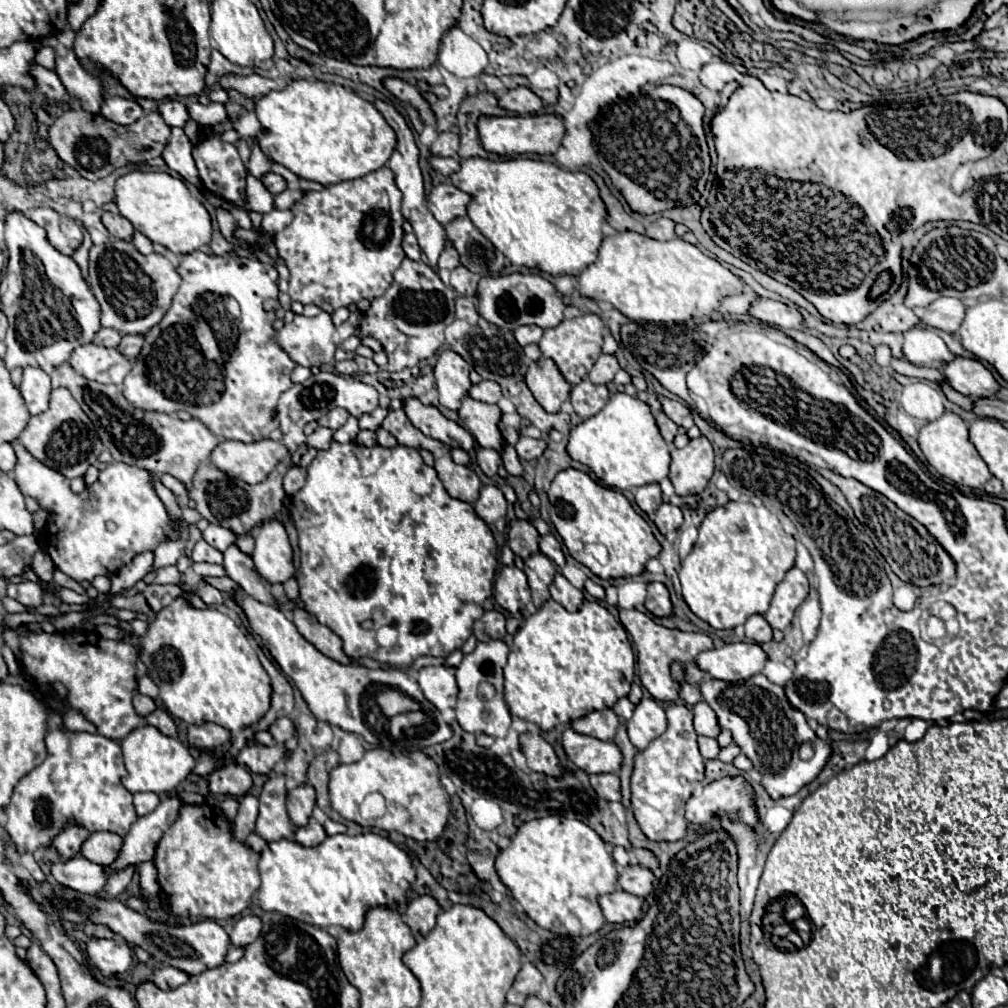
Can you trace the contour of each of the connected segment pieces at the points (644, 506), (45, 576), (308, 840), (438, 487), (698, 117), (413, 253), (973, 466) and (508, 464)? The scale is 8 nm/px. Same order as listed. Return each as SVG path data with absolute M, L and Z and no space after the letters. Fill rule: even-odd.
M659 484L639 486L639 488L633 490L633 494L635 494L637 506L643 512L647 512L647 514L651 514L653 510L657 510L657 506L661 504L661 488L659 488Z
M39 550L37 554L35 554L35 562L33 562L33 568L35 568L35 574L41 578L41 580L51 580L53 578L53 570L55 570L55 564L51 562L51 558L49 558L49 554L47 552L43 552L43 550Z
M309 818L307 826L301 826L297 828L295 832L295 842L299 842L301 846L317 846L319 842L323 842L323 838L327 838L323 826L315 820L315 818Z
M332 441L328 450L321 450L317 453L317 458L311 462L307 468L307 482L305 486L293 496L293 508L291 508L291 518L295 522L297 534L299 534L299 548L301 548L301 568L299 568L299 596L305 602L305 610L313 614L321 624L331 628L341 640L343 640L343 650L351 658L375 658L379 662L389 662L397 668L409 668L415 658L427 654L427 656L447 656L453 650L459 650L463 642L471 636L473 622L483 616L483 602L493 594L493 578L495 578L495 538L491 528L475 516L475 510L471 504L455 500L447 494L443 488L441 480L437 478L437 472L427 466L421 458L421 454L413 448L407 446L395 446L395 448L385 448L376 444L373 447L359 445L356 442L338 443ZM371 620L373 628L365 630L361 628L361 622ZM387 624L393 626L399 632L397 642L391 648L383 648L377 644L375 634L377 630ZM415 624L425 624L425 632L415 632Z
M657 86L657 90L651 92L653 100L665 100L671 102L679 108L681 118L687 122L687 126L691 128L691 132L697 136L700 146L700 156L702 160L702 176L696 179L695 190L699 193L699 187L706 187L707 180L711 175L711 158L709 155L709 147L706 141L706 135L703 128L703 116L705 108L699 98L683 88L677 86Z
M413 232L405 234L405 238L403 238L403 250L405 250L405 254L407 254L411 260L419 260L419 258L421 258L421 248L419 248L417 238L415 238Z
M945 412L941 418L927 422L919 432L919 446L927 458L927 462L945 478L951 478L955 484L969 488L983 488L991 478L991 472L975 446L969 442L967 424L953 412Z
M507 444L507 446L501 450L501 462L503 462L505 470L507 470L509 474L513 474L513 476L519 476L519 474L523 472L521 462L519 462L519 458L517 458L517 452L515 452L515 448L513 448L511 444Z

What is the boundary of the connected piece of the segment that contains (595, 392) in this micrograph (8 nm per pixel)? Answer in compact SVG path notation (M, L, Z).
M583 380L571 390L571 404L579 418L589 418L597 414L609 398L609 390L605 384L593 384L591 380Z

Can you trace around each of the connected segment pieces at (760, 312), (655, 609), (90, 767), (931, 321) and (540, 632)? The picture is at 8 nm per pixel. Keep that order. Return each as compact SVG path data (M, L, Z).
M769 298L753 300L749 306L749 316L757 318L765 324L777 326L777 328L797 328L797 330L803 328L803 318L801 318L799 310L789 308L787 304L781 304L781 302L769 300Z
M661 582L647 584L647 600L645 608L659 618L667 618L673 614L673 604L669 600L669 590Z
M63 728L49 730L45 742L47 758L19 780L11 804L5 808L5 832L15 842L17 850L35 852L37 848L47 846L67 820L75 820L89 832L109 830L125 836L137 820L137 812L131 802L131 792L125 790L119 780L127 774L121 746L99 734L67 732Z
M937 298L935 302L931 302L925 310L923 310L923 316L921 316L921 322L923 326L933 326L933 328L939 328L943 332L957 332L961 322L963 322L963 316L965 316L965 306L959 298Z
M549 598L525 624L517 630L505 666L505 698L511 714L537 724L541 730L551 730L557 724L567 724L591 710L613 708L615 702L631 692L635 676L635 654L625 628L599 604L585 600L575 612L563 610L559 602Z

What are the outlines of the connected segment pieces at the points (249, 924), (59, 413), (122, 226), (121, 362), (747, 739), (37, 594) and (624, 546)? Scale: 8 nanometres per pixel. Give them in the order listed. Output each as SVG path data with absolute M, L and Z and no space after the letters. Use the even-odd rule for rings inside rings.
M253 914L241 916L231 932L231 944L247 946L247 944L255 942L255 938L259 938L261 930L263 930L263 922L259 916L253 916Z
M55 388L51 392L49 408L39 416L29 418L19 440L37 460L47 464L49 468L59 470L67 478L83 476L89 466L97 464L97 456L103 452L103 444L95 434L91 420L75 402L75 398L69 394L67 388Z
M105 212L103 218L101 218L101 222L103 222L103 226L105 226L115 238L131 240L133 226L131 226L131 222L127 222L127 218L123 218L121 214L117 214L117 212Z
M87 344L73 350L69 364L89 380L121 386L123 378L133 366L133 360L121 354L117 348Z
M755 674L749 680L735 682L735 684L721 682L721 680L707 680L701 686L701 694L703 694L703 700L717 712L719 724L733 732L733 740L741 746L743 754L747 754L749 760L755 764L755 768L763 774L763 782L761 784L765 786L765 790L769 792L771 798L791 796L791 794L799 792L805 784L809 784L811 780L817 778L817 774L821 772L821 768L829 760L829 754L831 754L829 744L825 740L819 740L815 736L815 732L809 728L805 716L787 702L787 696L783 694L783 688L773 684L773 682L769 682L763 674ZM803 742L809 742L811 748L813 748L813 758L809 758L809 760L801 760L799 758L799 746Z
M21 582L21 584L9 584L9 598L21 602L27 608L39 608L39 606L43 606L45 594L43 594L41 584Z
M569 468L559 472L551 482L549 502L551 522L569 554L603 580L639 576L645 572L645 564L661 552L651 526L633 510L631 502L621 492L595 482L581 470ZM599 548L607 552L605 558L599 556Z

